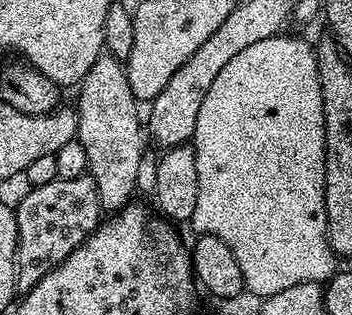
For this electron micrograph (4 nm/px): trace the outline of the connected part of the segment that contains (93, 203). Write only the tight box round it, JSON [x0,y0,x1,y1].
[16,175,103,293]

